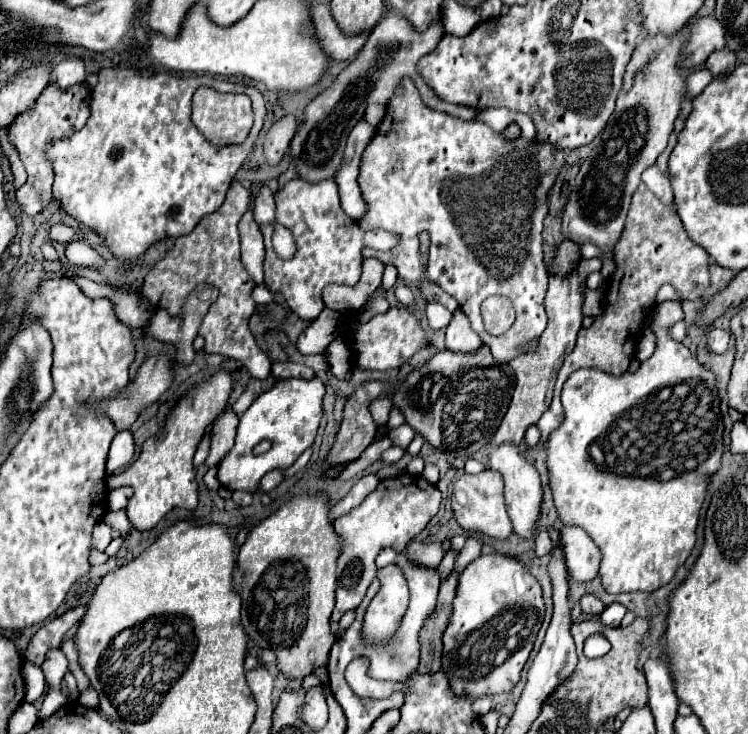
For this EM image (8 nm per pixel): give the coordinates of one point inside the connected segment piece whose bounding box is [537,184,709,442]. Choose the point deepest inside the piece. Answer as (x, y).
(654, 250)

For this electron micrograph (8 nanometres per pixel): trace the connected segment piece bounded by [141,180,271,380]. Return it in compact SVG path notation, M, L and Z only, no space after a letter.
M237 180L231 182L225 202L221 204L219 210L203 216L191 234L173 238L173 244L167 250L165 258L157 260L153 268L147 272L141 294L153 308L163 308L171 316L177 316L185 300L189 298L189 294L199 284L211 284L219 288L219 298L215 300L215 304L211 304L199 328L199 336L205 338L203 350L209 354L237 358L249 368L253 378L265 380L271 374L271 360L257 346L247 326L249 318L255 314L255 308L257 308L255 300L251 298L255 282L245 270L241 262L241 252L239 252L237 224L247 208L249 208L249 190L241 186Z

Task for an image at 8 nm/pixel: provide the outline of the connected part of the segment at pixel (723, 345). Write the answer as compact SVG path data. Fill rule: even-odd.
M711 330L709 332L709 344L707 344L707 348L713 352L713 354L725 354L725 350L727 350L727 344L729 344L729 332L725 332L725 330Z

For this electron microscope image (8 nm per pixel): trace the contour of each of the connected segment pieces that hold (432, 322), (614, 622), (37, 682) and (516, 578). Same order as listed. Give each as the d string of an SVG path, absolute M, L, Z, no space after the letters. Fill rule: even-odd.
M429 302L427 308L425 308L425 312L427 312L429 326L435 328L435 330L445 328L445 326L451 322L451 312L449 312L445 306L437 304L437 302Z
M609 604L601 614L599 614L599 620L609 626L609 628L617 628L625 616L627 608L623 604Z
M21 666L21 676L25 680L25 702L35 702L45 688L45 678L37 666Z
M497 552L473 560L459 576L453 614L443 634L441 670L445 672L445 676L449 676L451 688L455 692L469 692L471 696L509 692L519 682L519 674L533 650L533 642L541 628L543 616L545 616L545 606L541 598L541 584L519 560Z

